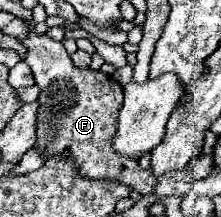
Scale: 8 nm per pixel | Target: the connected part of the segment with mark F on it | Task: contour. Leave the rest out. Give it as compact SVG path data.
M30 30L22 44L26 46L26 64L30 66L36 86L40 88L36 148L40 148L46 158L70 152L70 158L80 168L82 176L124 182L142 196L152 192L156 184L154 174L140 168L138 158L120 156L116 150L112 150L118 112L124 104L122 86L100 70L76 68L62 42L56 42L46 34L38 36L34 30Z

